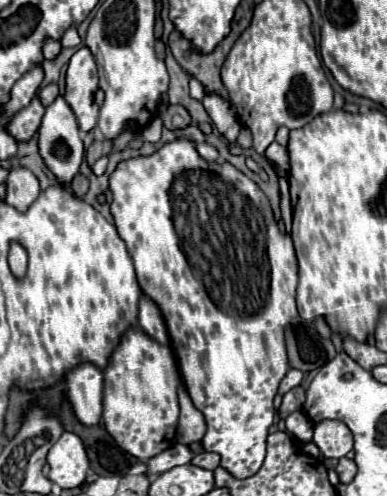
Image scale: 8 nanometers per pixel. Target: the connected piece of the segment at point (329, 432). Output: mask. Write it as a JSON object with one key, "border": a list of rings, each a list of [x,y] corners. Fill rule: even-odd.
{"border":[[[320,421],[314,427],[314,443],[324,457],[340,459],[352,451],[352,433],[342,421]]]}

